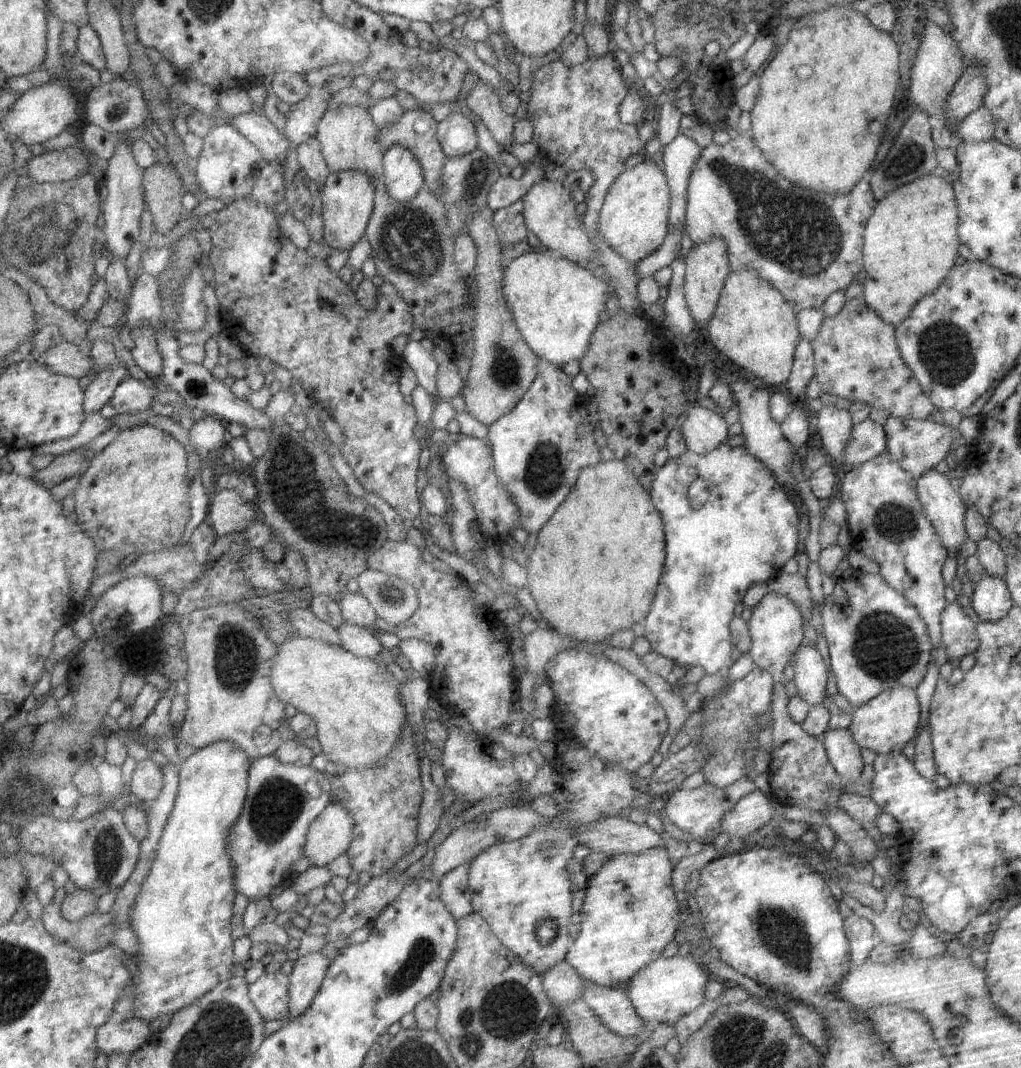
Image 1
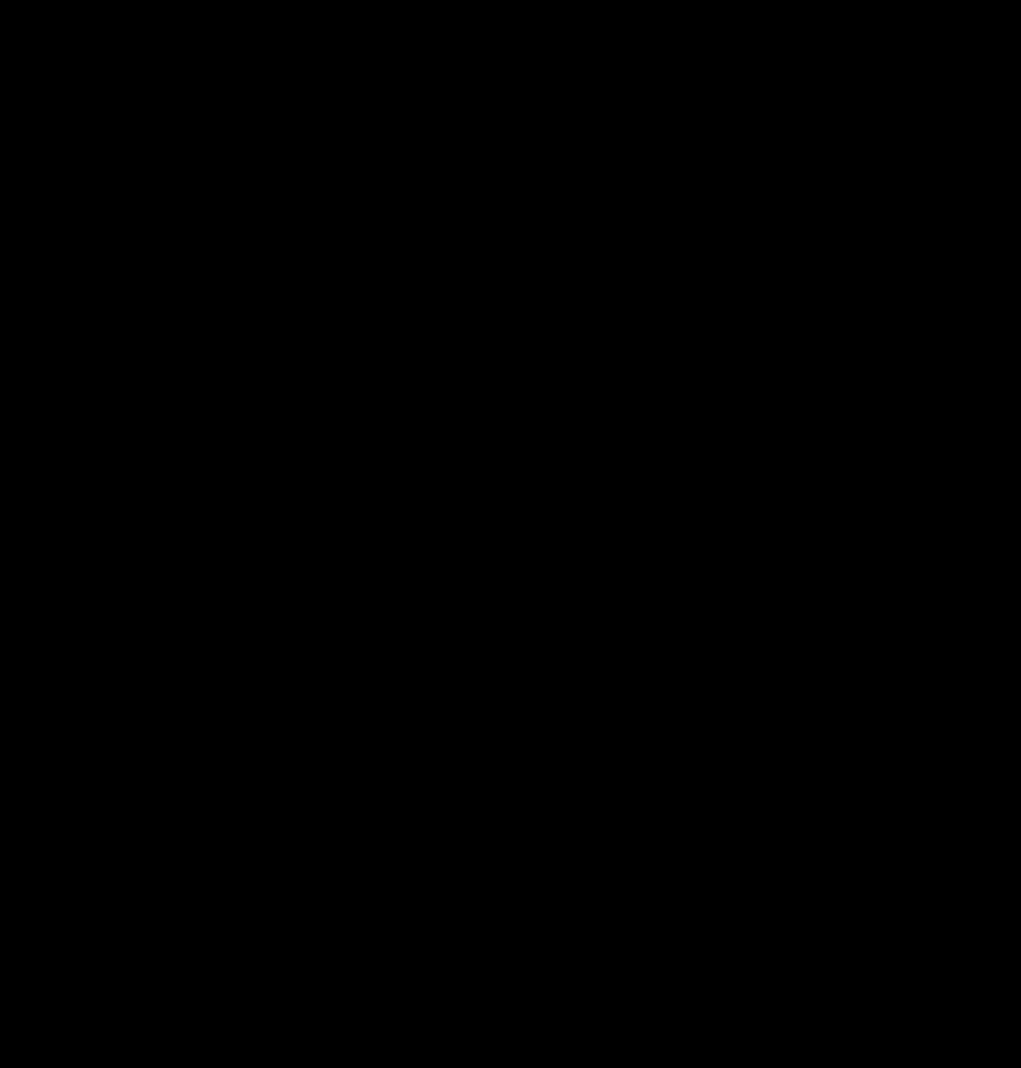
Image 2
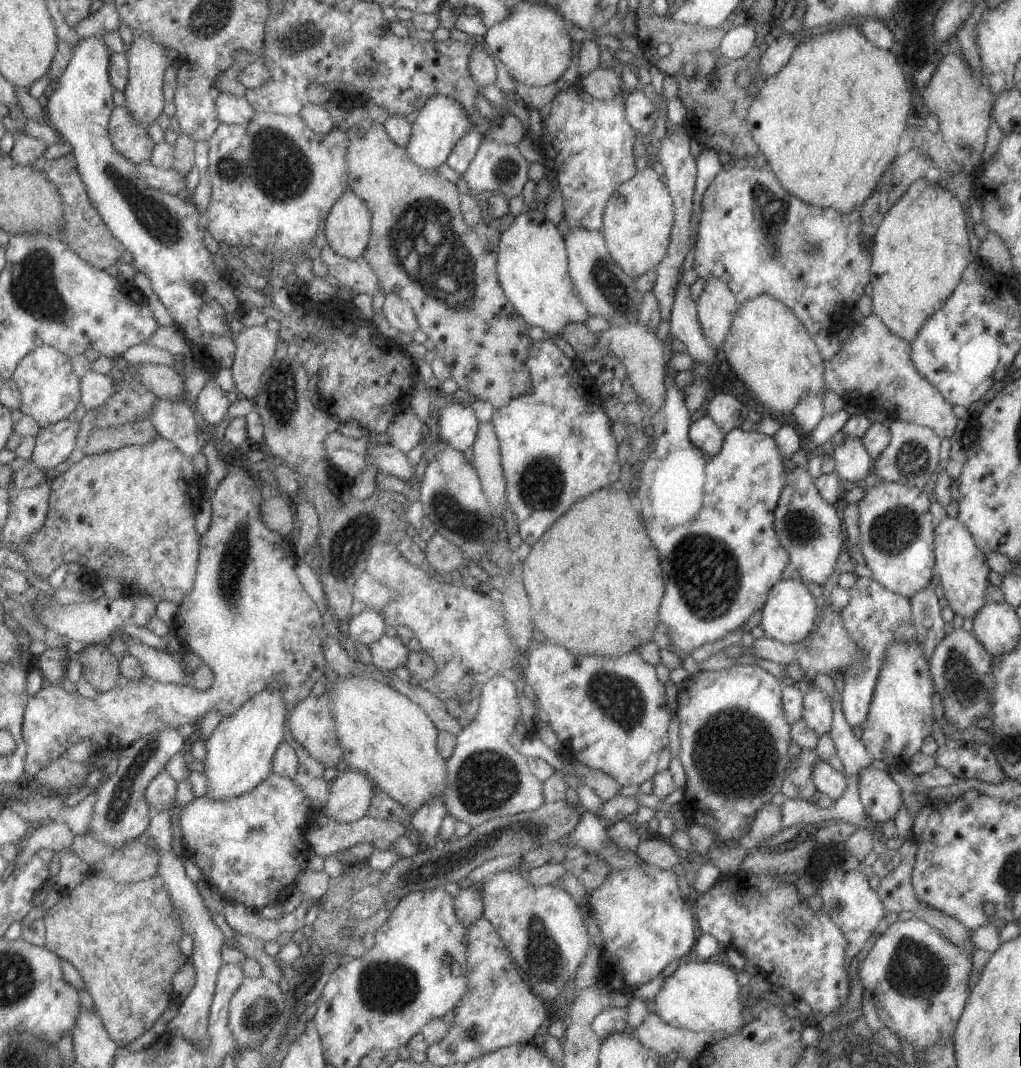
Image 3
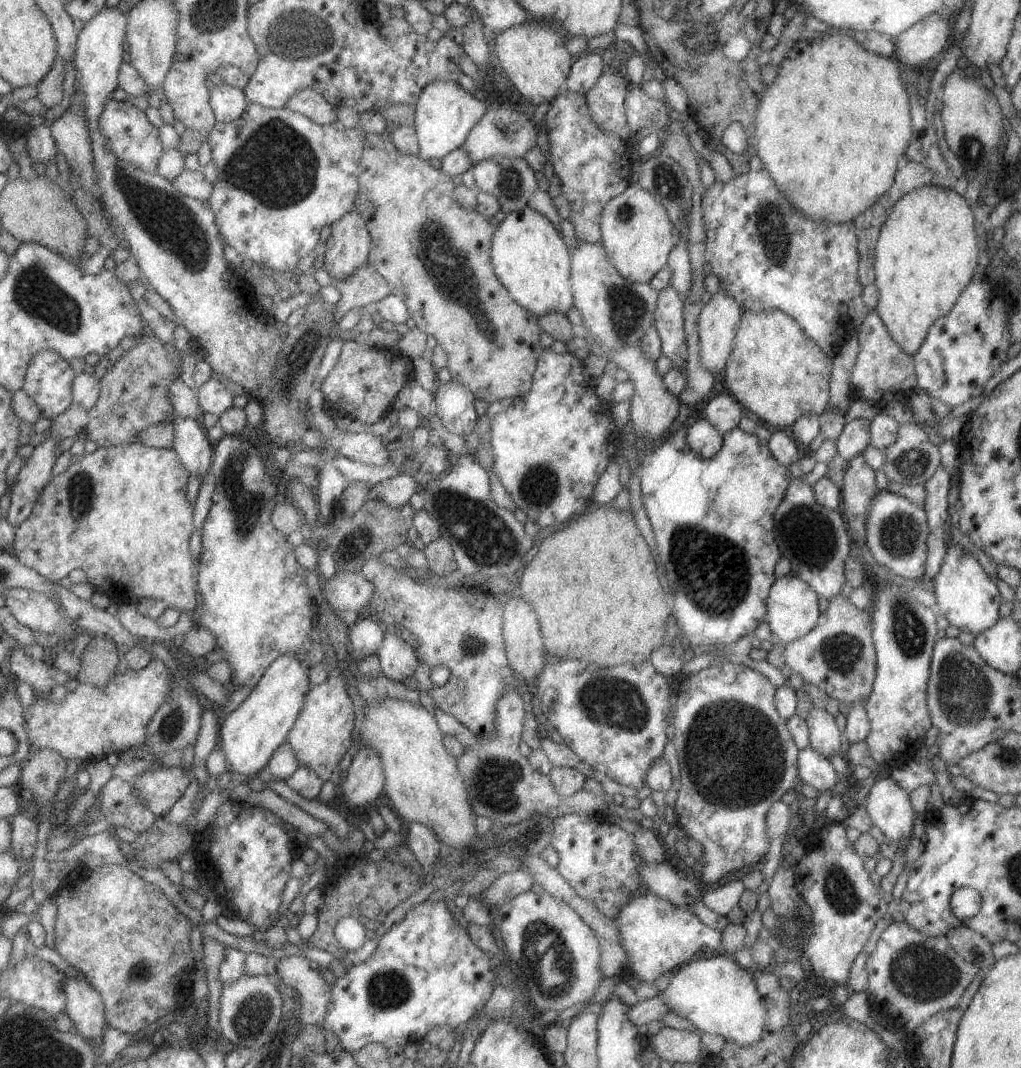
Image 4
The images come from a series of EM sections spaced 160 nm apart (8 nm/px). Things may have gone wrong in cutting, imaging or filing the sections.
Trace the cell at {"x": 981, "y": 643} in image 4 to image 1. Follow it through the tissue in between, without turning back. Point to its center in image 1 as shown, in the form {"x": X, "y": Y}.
{"x": 991, "y": 601}

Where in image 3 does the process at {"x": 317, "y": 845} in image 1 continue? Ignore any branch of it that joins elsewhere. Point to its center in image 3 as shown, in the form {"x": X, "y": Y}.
{"x": 350, "y": 794}

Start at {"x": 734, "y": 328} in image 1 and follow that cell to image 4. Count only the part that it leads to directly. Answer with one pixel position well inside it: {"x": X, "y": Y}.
{"x": 776, "y": 372}

